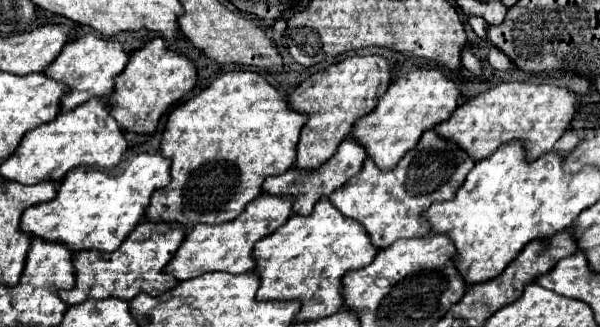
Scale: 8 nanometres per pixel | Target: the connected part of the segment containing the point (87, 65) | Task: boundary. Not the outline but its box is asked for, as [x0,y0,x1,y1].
[44,35,128,113]

